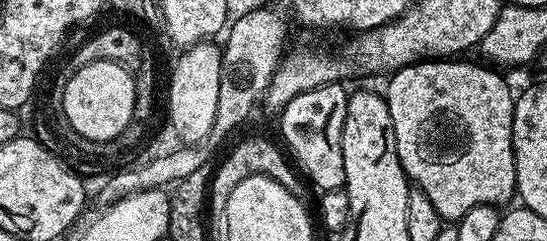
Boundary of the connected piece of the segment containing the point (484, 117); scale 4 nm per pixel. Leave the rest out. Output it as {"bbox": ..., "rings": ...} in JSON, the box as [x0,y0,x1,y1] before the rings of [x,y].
{"bbox":[383,58,517,222],"rings":[[[430,58],[392,73],[388,77],[389,85],[383,88],[405,175],[427,194],[431,206],[439,210],[445,222],[458,222],[475,206],[508,205],[517,191],[517,167],[513,157],[515,92],[497,73],[500,71],[481,64],[468,64],[465,58]]]}

